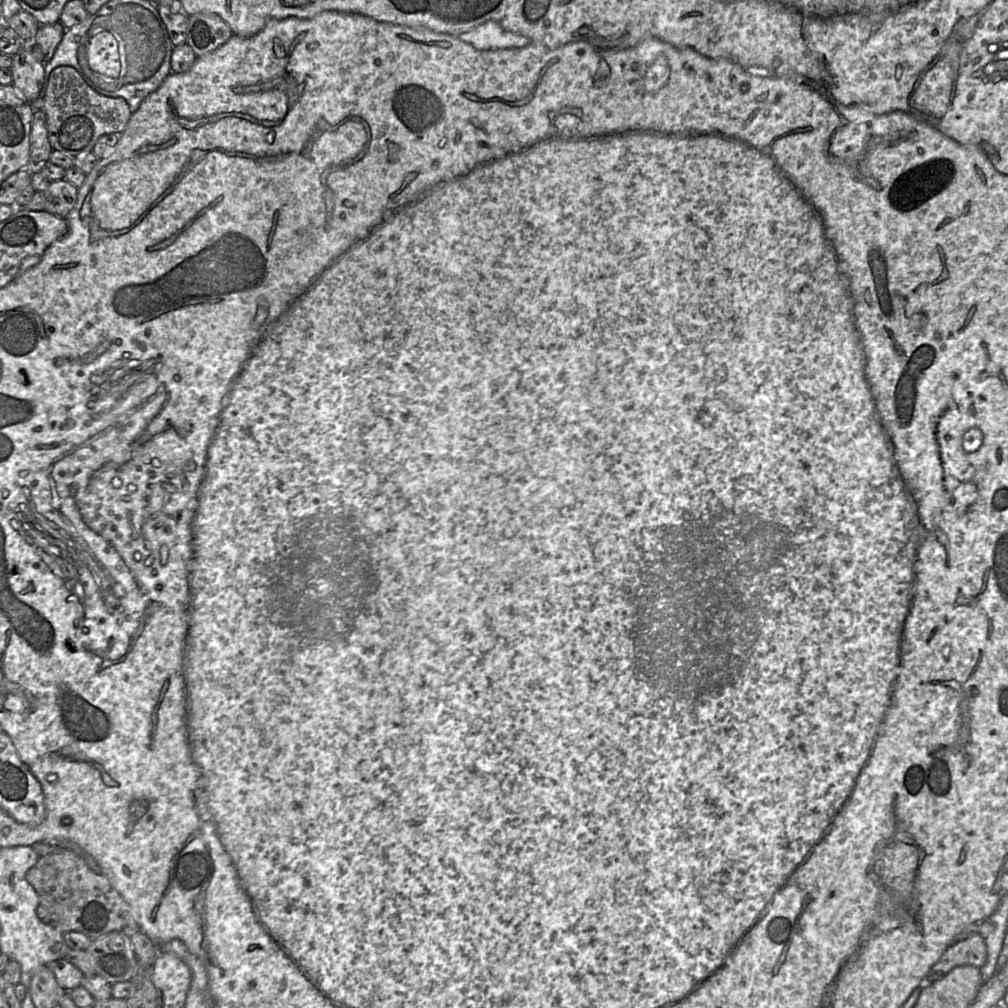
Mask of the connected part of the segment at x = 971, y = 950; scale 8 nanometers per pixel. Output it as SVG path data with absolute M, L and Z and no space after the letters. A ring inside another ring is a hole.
M973 934L963 940L954 942L932 966L931 980L945 976L955 967L971 965L982 967L987 959L985 939L980 934Z

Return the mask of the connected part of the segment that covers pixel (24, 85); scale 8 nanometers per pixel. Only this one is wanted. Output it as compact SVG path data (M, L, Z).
M25 44L12 58L12 85L27 102L31 102L41 89L45 64L39 62Z

